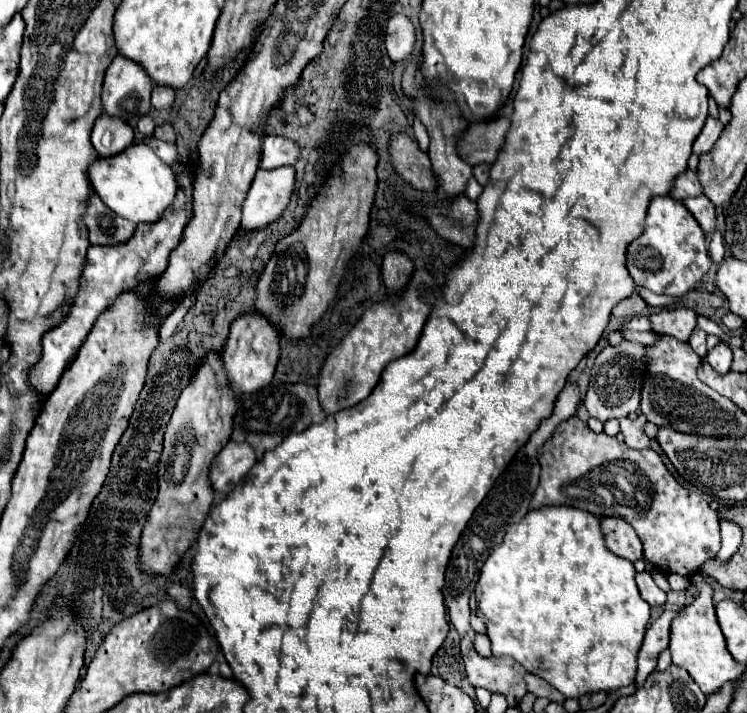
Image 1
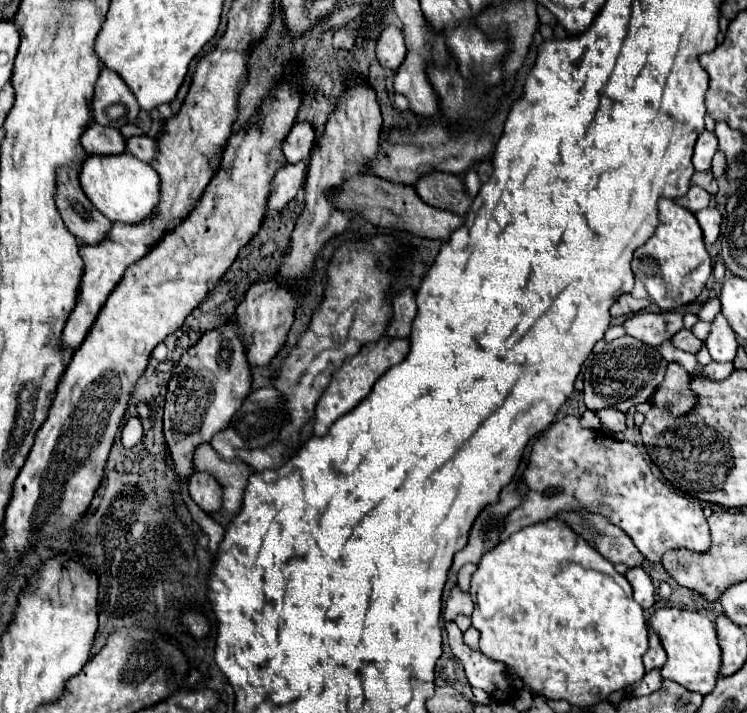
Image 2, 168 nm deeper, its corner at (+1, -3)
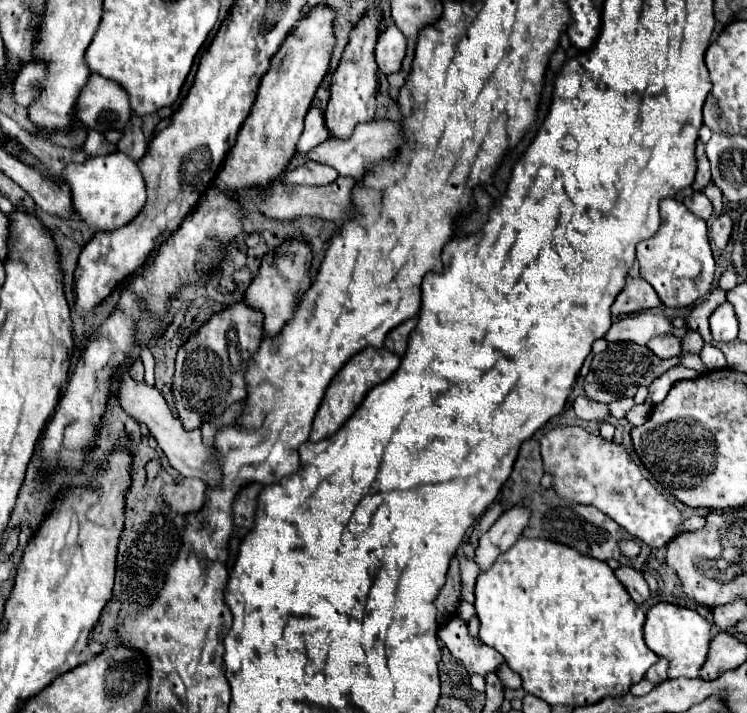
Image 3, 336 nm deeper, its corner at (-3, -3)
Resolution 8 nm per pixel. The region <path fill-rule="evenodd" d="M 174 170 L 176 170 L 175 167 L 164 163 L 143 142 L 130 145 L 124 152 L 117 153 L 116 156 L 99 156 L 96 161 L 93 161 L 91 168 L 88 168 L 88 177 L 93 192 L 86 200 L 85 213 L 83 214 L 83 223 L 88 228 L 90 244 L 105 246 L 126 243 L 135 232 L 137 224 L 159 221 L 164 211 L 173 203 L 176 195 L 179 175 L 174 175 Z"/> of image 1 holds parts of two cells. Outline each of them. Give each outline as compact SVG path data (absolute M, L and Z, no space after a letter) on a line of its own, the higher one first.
M144 143L132 144L116 156L98 157L88 168L88 177L93 192L113 213L132 221L134 224L155 223L173 203L177 191L178 174L150 147Z
M95 192L86 200L83 223L88 228L90 244L101 246L126 243L137 227L113 213Z

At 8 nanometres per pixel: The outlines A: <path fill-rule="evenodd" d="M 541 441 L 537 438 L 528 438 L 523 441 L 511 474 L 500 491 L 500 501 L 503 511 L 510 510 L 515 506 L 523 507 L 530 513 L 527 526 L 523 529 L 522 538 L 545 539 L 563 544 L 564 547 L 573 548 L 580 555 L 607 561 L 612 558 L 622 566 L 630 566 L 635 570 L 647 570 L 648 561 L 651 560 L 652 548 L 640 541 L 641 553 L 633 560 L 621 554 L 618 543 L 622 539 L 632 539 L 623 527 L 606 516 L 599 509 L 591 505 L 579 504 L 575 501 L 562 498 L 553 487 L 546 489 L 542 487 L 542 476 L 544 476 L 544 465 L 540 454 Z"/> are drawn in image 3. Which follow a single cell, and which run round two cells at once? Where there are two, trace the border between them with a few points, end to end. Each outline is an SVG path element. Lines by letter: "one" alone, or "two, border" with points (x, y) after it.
A: one

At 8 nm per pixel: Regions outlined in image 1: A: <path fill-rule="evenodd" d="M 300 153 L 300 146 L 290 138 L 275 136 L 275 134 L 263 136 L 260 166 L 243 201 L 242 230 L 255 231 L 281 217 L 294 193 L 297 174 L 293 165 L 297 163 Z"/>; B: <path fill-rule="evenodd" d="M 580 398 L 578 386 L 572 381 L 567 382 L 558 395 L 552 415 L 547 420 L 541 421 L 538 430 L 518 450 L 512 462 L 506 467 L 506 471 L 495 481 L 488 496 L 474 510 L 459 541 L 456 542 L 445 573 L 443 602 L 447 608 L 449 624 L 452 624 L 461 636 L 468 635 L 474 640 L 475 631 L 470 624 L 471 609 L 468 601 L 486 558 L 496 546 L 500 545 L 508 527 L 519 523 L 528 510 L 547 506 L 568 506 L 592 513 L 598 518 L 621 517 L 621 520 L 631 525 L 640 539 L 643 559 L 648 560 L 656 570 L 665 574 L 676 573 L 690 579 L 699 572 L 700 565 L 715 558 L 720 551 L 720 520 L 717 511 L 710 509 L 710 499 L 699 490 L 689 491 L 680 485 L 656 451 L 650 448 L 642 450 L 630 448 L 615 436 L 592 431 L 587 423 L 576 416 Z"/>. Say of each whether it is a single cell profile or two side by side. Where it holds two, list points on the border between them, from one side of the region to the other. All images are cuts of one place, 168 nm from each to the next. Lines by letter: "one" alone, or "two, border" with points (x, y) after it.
A: two, border (292, 166), (283, 165), (269, 169), (259, 168)
B: two, border (575, 416), (562, 420), (536, 454), (540, 472), (530, 498), (529, 509)

